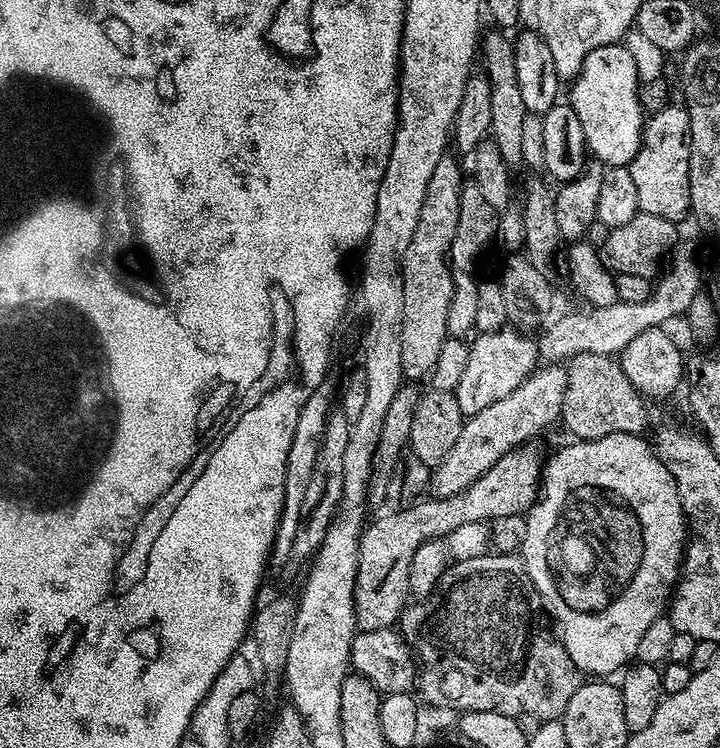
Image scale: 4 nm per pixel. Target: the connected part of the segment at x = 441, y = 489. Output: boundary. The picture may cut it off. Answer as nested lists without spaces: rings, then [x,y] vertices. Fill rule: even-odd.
[[[545,363],[537,367],[512,393],[467,417],[462,434],[458,434],[458,442],[454,442],[450,454],[446,454],[431,473],[431,495],[439,498],[465,492],[473,482],[482,478],[482,474],[486,474],[486,470],[490,470],[490,466],[494,466],[494,462],[498,462],[498,458],[531,441],[532,436],[543,428],[557,423],[567,381],[568,369],[563,363]]]

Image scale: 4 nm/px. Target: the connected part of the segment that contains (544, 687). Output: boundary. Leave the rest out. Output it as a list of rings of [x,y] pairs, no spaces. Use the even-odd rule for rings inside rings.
[[[485,554],[470,558],[469,560],[458,560],[449,563],[448,569],[442,574],[442,578],[436,583],[436,588],[429,596],[417,599],[409,603],[401,612],[398,621],[398,632],[407,645],[411,647],[419,667],[425,668],[425,672],[419,673],[418,680],[424,683],[424,688],[430,695],[440,695],[453,709],[461,713],[477,712],[478,710],[490,710],[494,714],[506,714],[517,718],[524,716],[537,716],[537,721],[560,720],[563,717],[570,698],[574,698],[574,690],[578,690],[582,683],[582,673],[574,666],[570,654],[564,649],[563,643],[558,639],[554,631],[553,621],[550,619],[543,600],[536,593],[536,587],[532,584],[527,572],[524,571],[524,561],[516,554]]]

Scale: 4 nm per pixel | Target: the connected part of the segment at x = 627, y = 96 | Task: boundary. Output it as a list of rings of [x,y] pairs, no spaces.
[[[623,43],[598,46],[598,50],[590,50],[580,67],[580,73],[571,81],[572,97],[570,103],[574,114],[578,114],[578,122],[582,122],[582,134],[589,153],[592,152],[601,165],[608,168],[622,168],[632,163],[638,154],[640,142],[644,139],[646,113],[640,104],[640,79],[634,66],[634,58]]]

